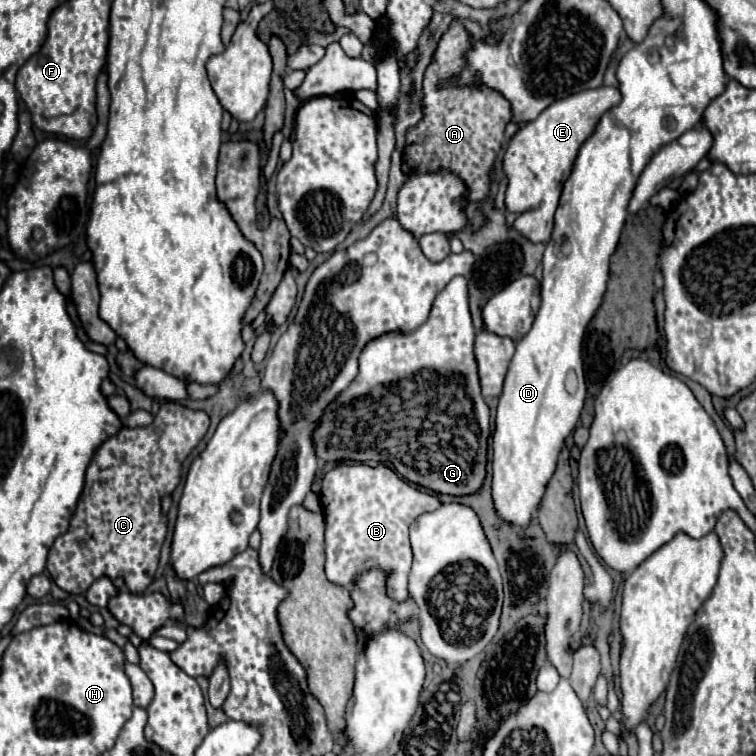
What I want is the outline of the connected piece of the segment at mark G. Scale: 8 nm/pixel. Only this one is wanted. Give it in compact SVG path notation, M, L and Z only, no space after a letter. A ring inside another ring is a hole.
M455 276L455 280L451 280L435 298L433 310L423 326L411 334L387 334L367 344L363 356L359 356L359 376L355 378L355 384L351 384L351 388L347 388L343 396L339 396L339 400L327 408L321 426L315 430L317 456L325 462L389 462L399 476L441 494L461 496L479 490L487 462L489 408L479 392L478 369L473 356L475 336L467 304L467 280L463 276ZM425 430L431 430L431 436L425 436Z

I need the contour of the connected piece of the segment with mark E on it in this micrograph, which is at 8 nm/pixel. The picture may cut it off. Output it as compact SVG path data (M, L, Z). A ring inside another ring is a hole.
M599 86L595 90L577 92L563 100L557 100L545 108L537 120L527 122L509 142L503 156L503 172L509 178L505 206L509 212L523 212L513 228L523 232L531 242L547 242L555 226L555 212L559 206L559 194L563 184L571 176L579 148L595 132L595 124L603 112L619 104L621 92L615 86ZM541 208L541 210L531 210ZM531 210L531 212L527 212Z

